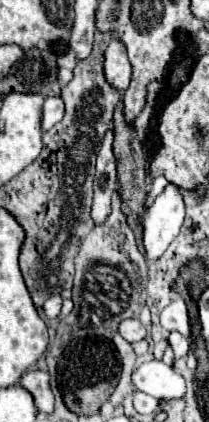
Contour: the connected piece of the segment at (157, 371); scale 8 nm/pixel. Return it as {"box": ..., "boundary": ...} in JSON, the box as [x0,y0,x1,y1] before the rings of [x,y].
{"box":[132,360,186,400],"boundary":[[[152,360],[142,364],[132,374],[134,388],[158,400],[180,400],[186,394],[186,382],[164,362]]]}

